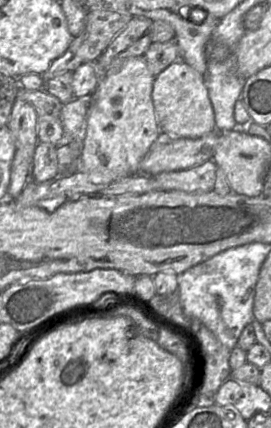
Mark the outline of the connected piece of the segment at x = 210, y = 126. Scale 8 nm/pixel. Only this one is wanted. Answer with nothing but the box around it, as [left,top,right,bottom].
[152,60,216,138]

